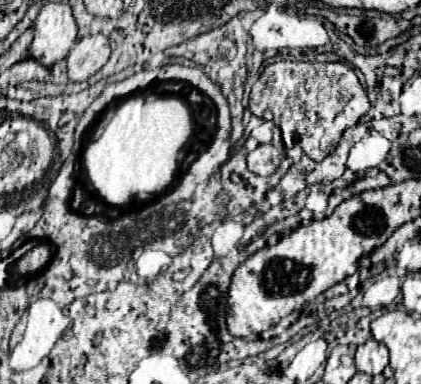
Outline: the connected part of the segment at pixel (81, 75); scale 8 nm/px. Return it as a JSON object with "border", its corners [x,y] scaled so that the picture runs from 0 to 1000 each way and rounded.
{"border":[[[211,89],[178,109],[159,146],[159,193],[169,214],[211,208],[230,182],[249,172],[264,146],[259,94],[249,89]]]}

